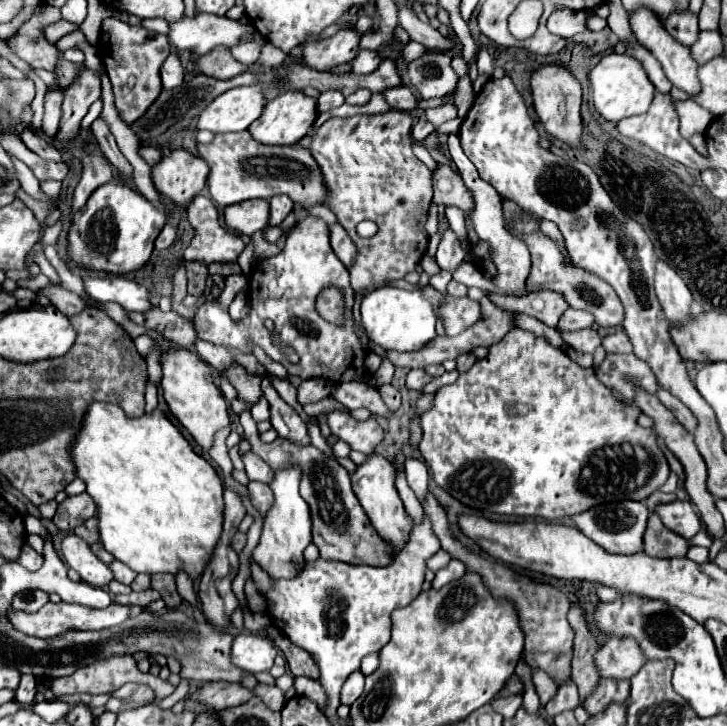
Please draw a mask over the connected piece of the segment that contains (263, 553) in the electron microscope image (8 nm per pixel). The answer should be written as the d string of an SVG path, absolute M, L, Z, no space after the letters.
M286 465L284 469L274 471L274 479L270 481L270 489L274 493L274 503L270 511L264 517L264 527L260 535L260 543L254 549L254 559L262 565L262 569L276 579L292 579L304 563L302 551L312 541L310 529L310 509L306 501L300 497L300 481L302 481L302 469L298 465Z

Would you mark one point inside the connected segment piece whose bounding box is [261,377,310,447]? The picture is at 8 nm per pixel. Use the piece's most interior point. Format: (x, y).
(285, 420)

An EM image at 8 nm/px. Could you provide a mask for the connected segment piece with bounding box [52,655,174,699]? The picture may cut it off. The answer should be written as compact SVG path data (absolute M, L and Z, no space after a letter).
M120 655L120 657L108 657L104 661L94 661L94 665L88 665L88 667L82 667L82 669L76 669L74 675L70 677L60 677L60 679L52 679L52 691L60 697L60 695L72 695L72 693L112 693L116 689L120 689L124 683L128 681L134 681L134 683L144 683L148 687L154 689L156 693L156 699L162 699L166 695L170 695L174 691L174 687L160 679L160 677L154 677L150 673L140 673L138 667L136 667L136 661L130 657L130 655Z

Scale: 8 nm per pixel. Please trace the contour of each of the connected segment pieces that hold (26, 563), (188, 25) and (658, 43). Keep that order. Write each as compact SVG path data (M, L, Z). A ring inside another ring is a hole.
M28 545L28 549L22 549L22 553L20 553L20 557L16 559L16 563L20 563L24 569L28 569L28 571L36 571L40 565L42 565L42 555L38 555L30 545Z
M196 13L194 17L182 17L168 23L168 41L178 51L188 51L192 55L204 55L218 45L234 47L242 35L252 33L252 25L240 25L228 17L216 17L206 13Z
M638 7L630 13L630 27L632 27L632 33L638 37L638 41L660 61L666 77L672 81L672 85L684 89L688 95L692 95L696 89L698 89L698 77L696 77L696 67L698 63L690 57L690 51L688 47L680 45L678 41L674 41L674 37L670 37L664 29L664 25L660 23L660 17L646 9L646 7Z

